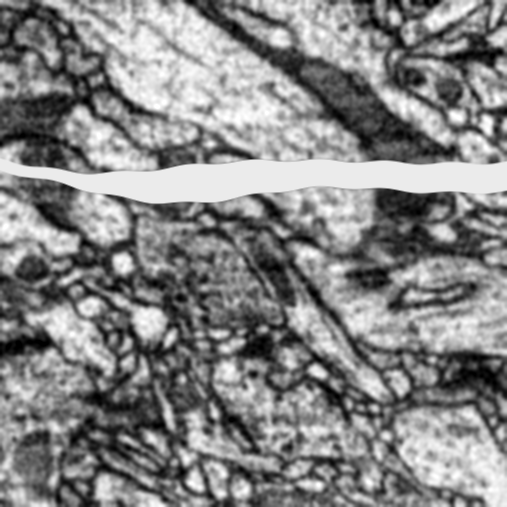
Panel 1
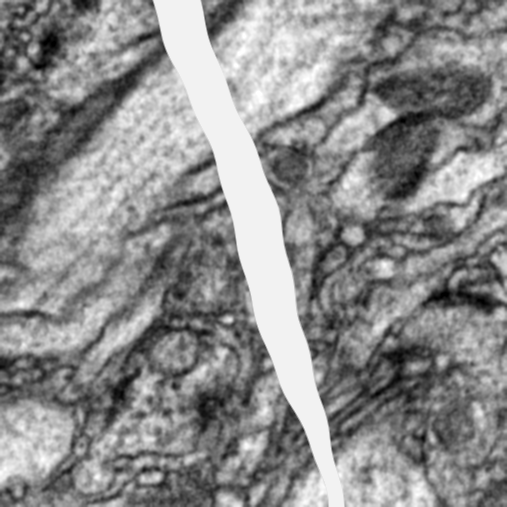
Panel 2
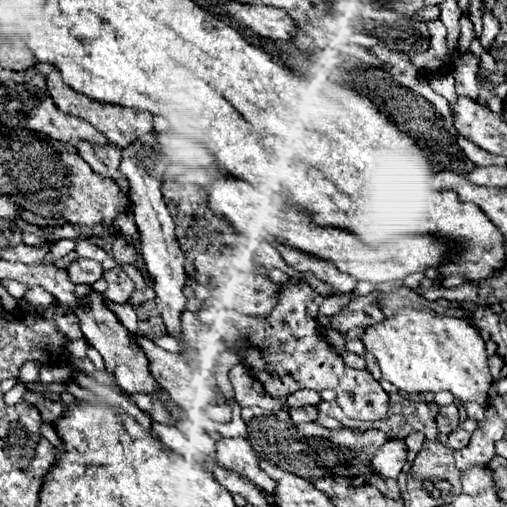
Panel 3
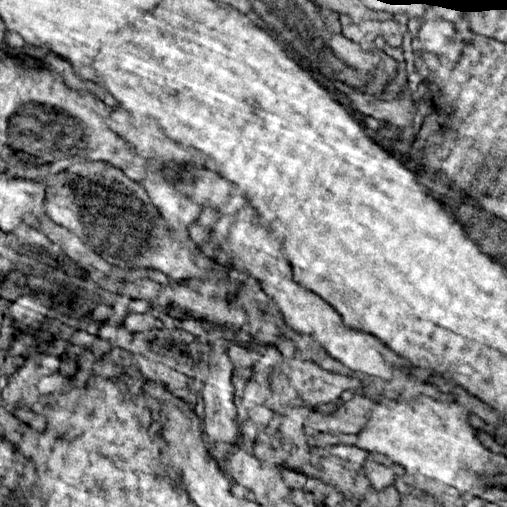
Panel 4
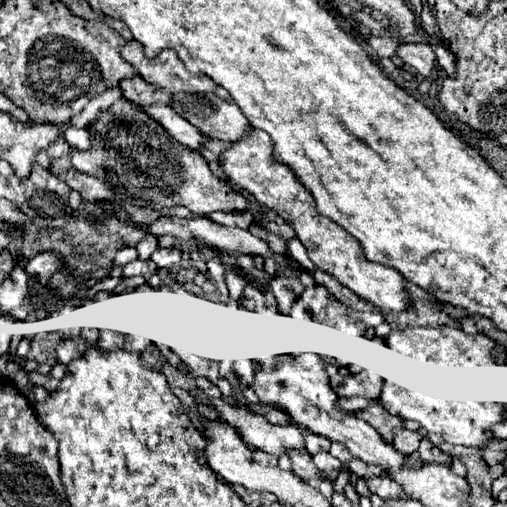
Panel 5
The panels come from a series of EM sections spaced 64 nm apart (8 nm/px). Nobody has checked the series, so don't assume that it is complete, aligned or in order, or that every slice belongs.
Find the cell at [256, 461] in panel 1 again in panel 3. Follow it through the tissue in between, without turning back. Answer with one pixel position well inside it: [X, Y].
[171, 370]

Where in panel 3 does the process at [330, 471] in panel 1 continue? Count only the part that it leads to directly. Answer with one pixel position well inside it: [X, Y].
[299, 398]

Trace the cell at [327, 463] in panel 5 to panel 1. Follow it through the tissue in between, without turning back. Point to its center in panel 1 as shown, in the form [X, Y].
[312, 483]

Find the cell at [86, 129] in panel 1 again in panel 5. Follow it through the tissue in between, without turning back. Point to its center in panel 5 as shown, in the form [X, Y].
[32, 47]

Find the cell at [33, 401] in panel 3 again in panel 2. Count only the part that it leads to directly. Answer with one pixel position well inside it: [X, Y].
[416, 413]

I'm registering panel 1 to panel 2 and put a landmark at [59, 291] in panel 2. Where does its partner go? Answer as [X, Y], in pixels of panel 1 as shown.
[386, 290]

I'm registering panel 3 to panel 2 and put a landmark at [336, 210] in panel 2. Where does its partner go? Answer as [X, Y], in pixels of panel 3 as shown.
[112, 206]

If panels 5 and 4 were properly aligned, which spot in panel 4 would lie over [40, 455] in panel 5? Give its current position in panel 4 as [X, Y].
[17, 478]

